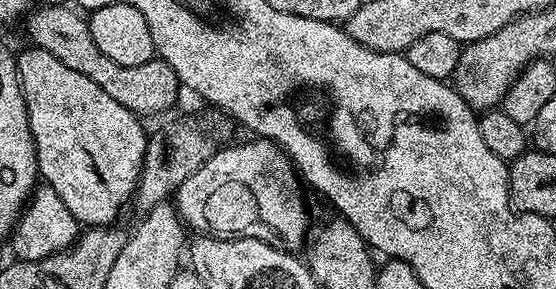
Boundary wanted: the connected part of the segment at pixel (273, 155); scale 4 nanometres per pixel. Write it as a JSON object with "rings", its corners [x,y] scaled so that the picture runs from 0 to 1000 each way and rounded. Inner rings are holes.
{"rings":[[[460,474],[451,488],[455,495],[432,495],[426,509],[397,505],[388,533],[378,543],[378,557],[342,599],[342,612],[327,626],[313,678],[317,734],[329,758],[333,789],[345,796],[347,785],[353,806],[367,820],[462,827],[520,875],[538,872],[538,855],[549,851],[547,824],[554,813],[554,730],[547,720],[545,682],[532,664],[534,623],[529,616],[522,554],[511,516],[487,495],[484,481]]]}

